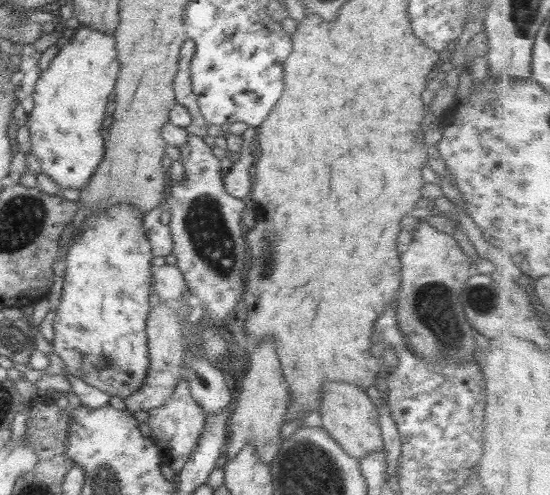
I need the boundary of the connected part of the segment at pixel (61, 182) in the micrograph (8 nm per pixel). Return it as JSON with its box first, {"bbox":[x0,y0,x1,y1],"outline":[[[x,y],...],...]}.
{"bbox":[28,24,120,194],"outline":[[[80,24],[74,37],[60,44],[60,51],[52,59],[48,68],[41,72],[32,93],[35,106],[28,113],[30,114],[28,129],[30,149],[39,159],[42,173],[56,182],[58,189],[56,194],[61,194],[64,189],[80,191],[86,188],[104,155],[105,139],[102,138],[100,129],[107,114],[108,97],[115,88],[120,63],[115,49],[115,39],[100,32]]]}

